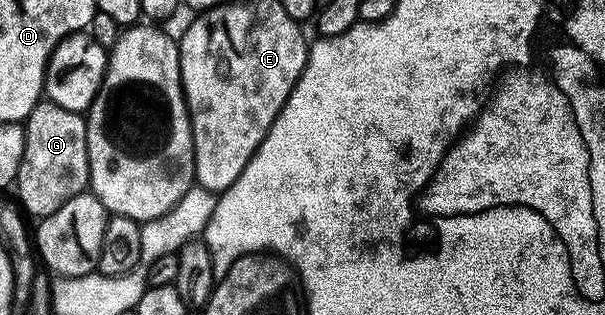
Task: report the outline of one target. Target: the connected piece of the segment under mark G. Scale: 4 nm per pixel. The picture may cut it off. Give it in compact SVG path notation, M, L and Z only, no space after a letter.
M40 100L25 119L23 159L19 165L17 202L28 215L48 218L61 204L84 193L89 186L87 120L80 111L61 108L50 100Z

